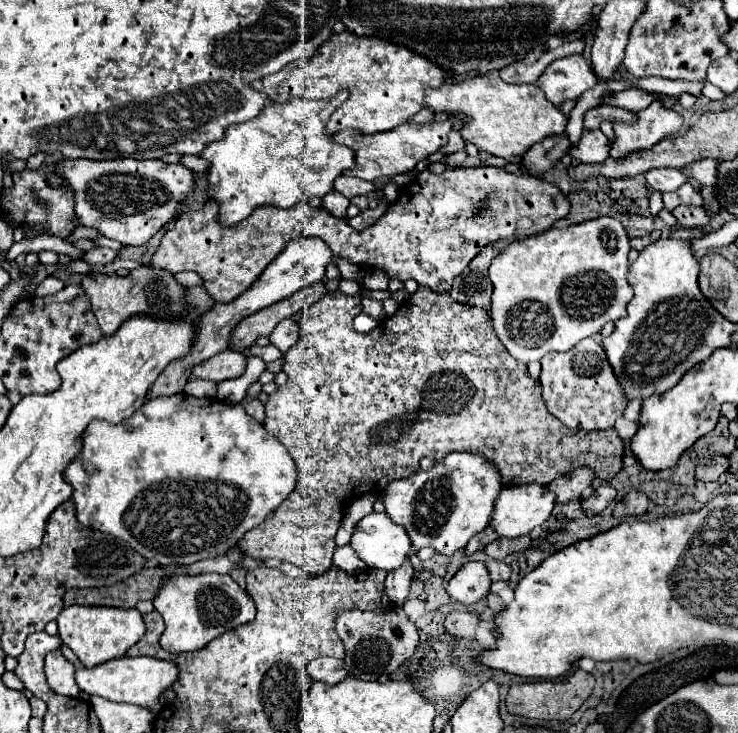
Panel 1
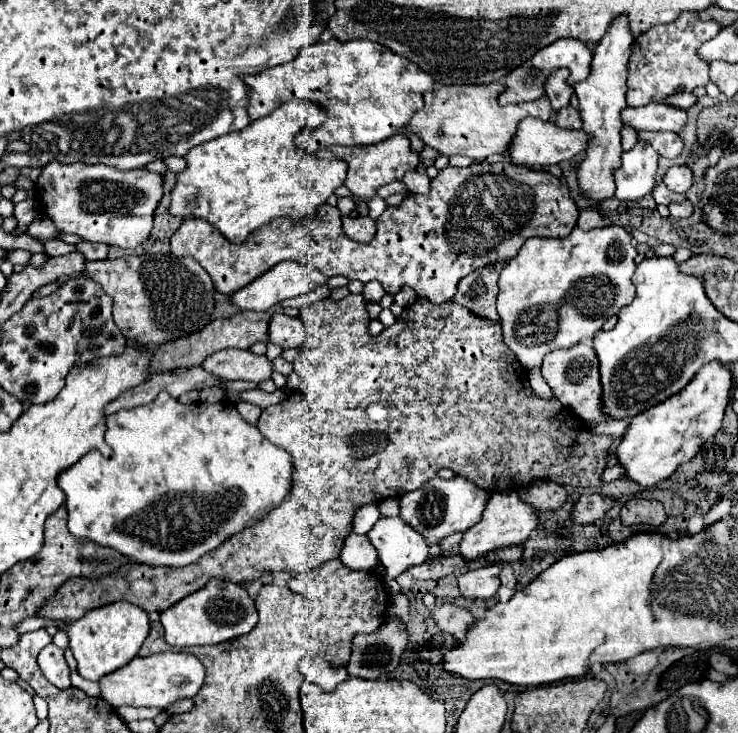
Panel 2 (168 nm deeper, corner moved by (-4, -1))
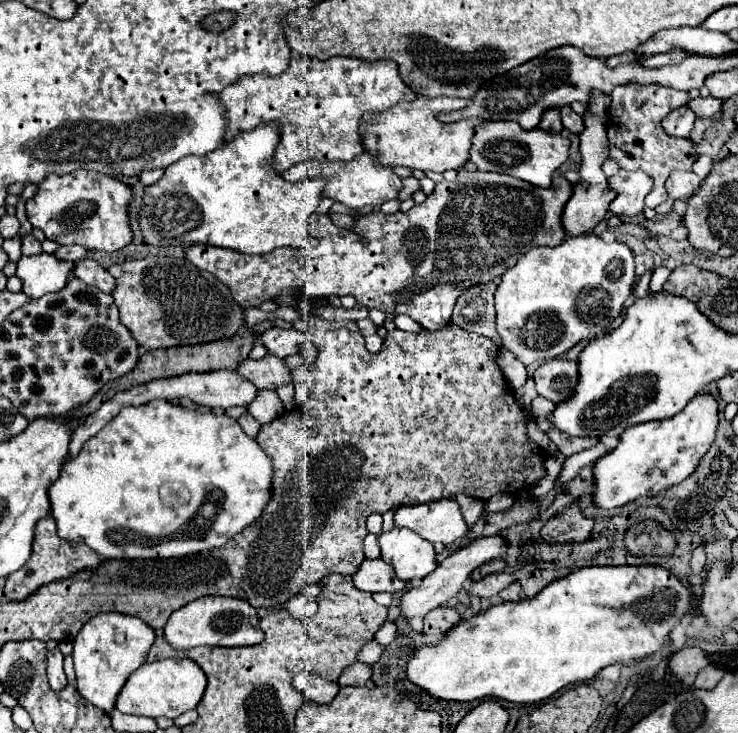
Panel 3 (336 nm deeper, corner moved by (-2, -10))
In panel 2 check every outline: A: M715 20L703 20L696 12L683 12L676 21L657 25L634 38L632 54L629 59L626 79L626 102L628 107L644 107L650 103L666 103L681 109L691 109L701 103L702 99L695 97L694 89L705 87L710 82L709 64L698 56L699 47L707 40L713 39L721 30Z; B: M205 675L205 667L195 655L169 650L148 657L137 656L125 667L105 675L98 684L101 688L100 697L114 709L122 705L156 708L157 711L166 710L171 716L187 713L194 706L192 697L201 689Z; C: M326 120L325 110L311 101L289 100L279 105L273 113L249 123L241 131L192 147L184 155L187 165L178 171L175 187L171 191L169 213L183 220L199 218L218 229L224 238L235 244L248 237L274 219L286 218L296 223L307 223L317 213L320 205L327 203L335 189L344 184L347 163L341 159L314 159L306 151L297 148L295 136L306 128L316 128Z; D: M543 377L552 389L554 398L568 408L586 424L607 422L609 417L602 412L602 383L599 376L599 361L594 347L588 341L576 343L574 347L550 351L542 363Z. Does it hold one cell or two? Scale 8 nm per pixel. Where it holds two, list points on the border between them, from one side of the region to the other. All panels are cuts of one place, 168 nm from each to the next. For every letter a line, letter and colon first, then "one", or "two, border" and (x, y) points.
A: two, border (692, 92), (677, 91), (661, 102)
B: two, border (191, 699), (180, 698), (165, 709)
C: one
D: one

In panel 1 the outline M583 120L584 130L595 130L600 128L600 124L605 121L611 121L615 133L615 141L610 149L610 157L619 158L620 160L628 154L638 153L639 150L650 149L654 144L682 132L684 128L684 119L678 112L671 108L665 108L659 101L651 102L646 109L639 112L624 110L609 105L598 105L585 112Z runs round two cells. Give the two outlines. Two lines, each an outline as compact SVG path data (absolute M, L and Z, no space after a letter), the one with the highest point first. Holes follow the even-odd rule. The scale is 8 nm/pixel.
M659 101L651 102L646 109L636 112L633 123L613 123L615 141L610 157L620 160L628 154L650 149L654 144L682 132L684 119L678 112L665 108Z
M598 105L587 110L584 117L584 130L595 130L600 128L599 126L604 120L612 123L633 123L636 119L636 113L609 105Z

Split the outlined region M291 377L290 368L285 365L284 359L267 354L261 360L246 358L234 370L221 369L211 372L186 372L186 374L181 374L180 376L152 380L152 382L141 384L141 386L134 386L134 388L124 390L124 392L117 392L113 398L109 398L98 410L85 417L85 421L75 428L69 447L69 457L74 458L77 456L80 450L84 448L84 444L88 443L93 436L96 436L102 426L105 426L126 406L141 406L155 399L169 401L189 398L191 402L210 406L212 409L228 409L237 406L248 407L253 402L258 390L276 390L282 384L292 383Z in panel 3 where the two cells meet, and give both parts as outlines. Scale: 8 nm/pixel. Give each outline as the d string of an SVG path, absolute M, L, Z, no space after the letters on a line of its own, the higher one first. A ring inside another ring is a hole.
M267 354L261 360L246 358L234 369L258 390L276 390L282 384L292 383L290 368L284 359Z
M221 369L211 372L186 372L180 376L173 376L167 379L152 380L141 386L134 386L124 392L117 392L113 398L109 398L107 402L103 403L98 410L85 417L85 421L79 424L75 431L73 431L72 440L69 447L69 457L74 458L79 454L80 450L84 448L84 444L88 443L89 439L96 436L100 432L102 426L105 426L111 421L114 416L121 412L122 408L126 406L141 406L148 404L151 400L179 400L179 398L189 398L191 402L196 404L210 406L214 408L228 409L231 407L245 406L248 407L253 402L257 395L258 388L253 386L249 380L245 380L237 371L229 369Z

